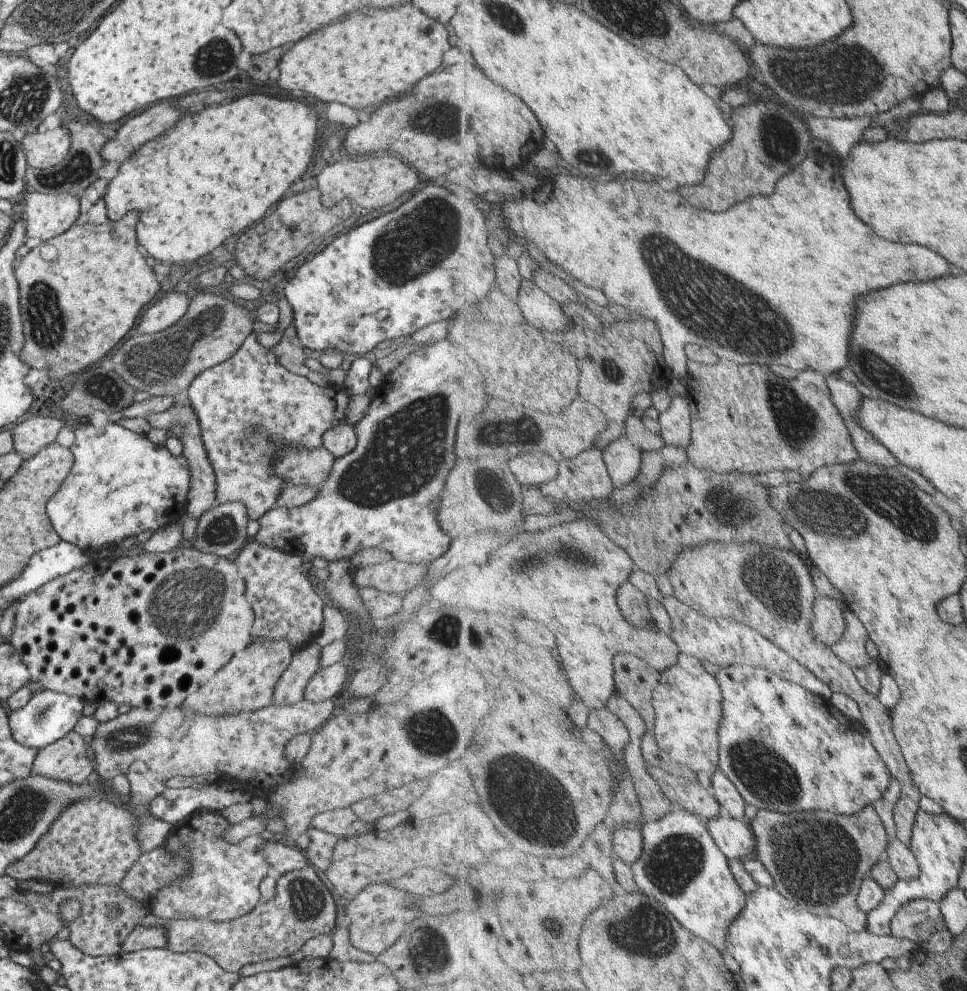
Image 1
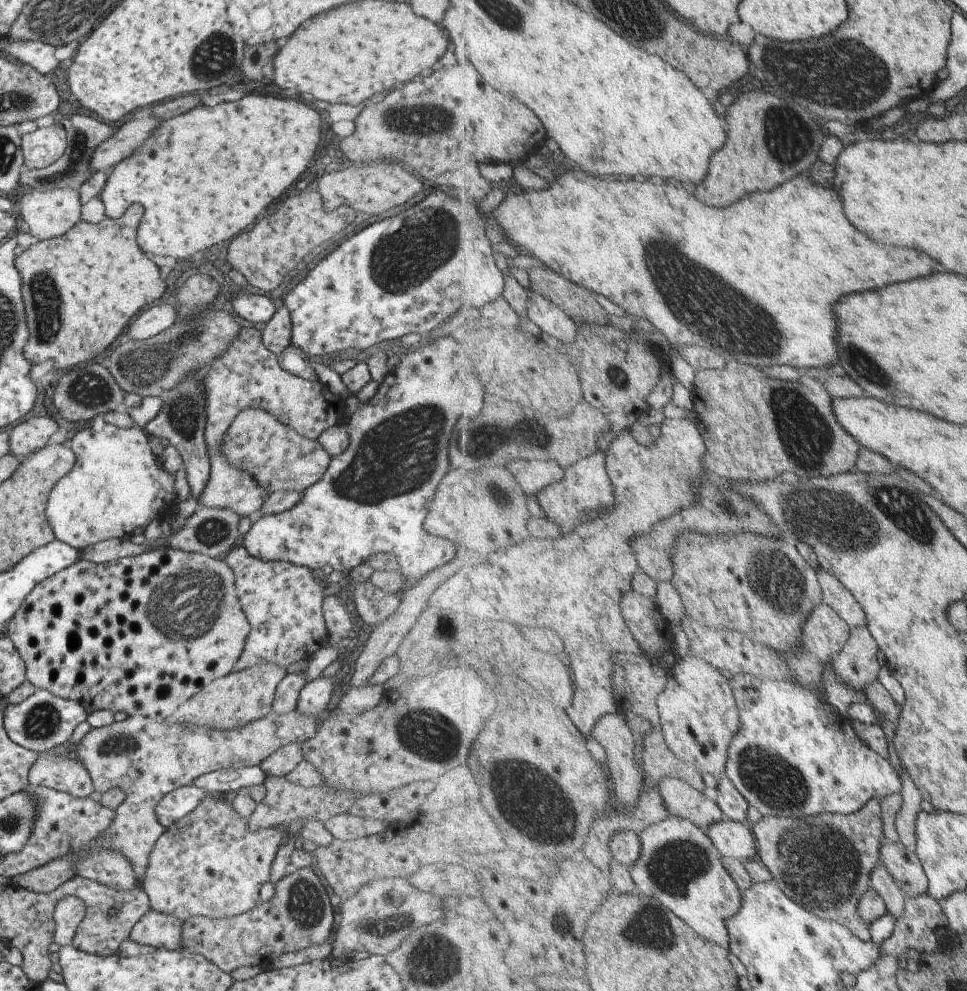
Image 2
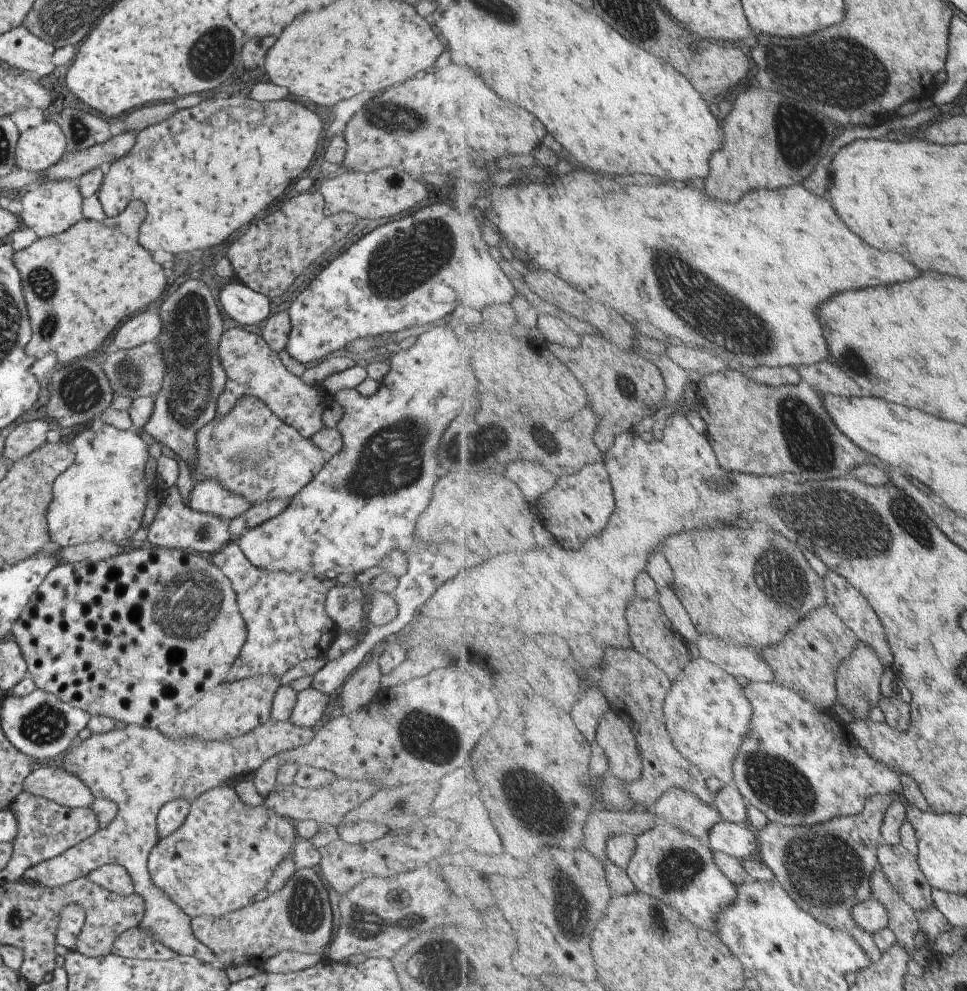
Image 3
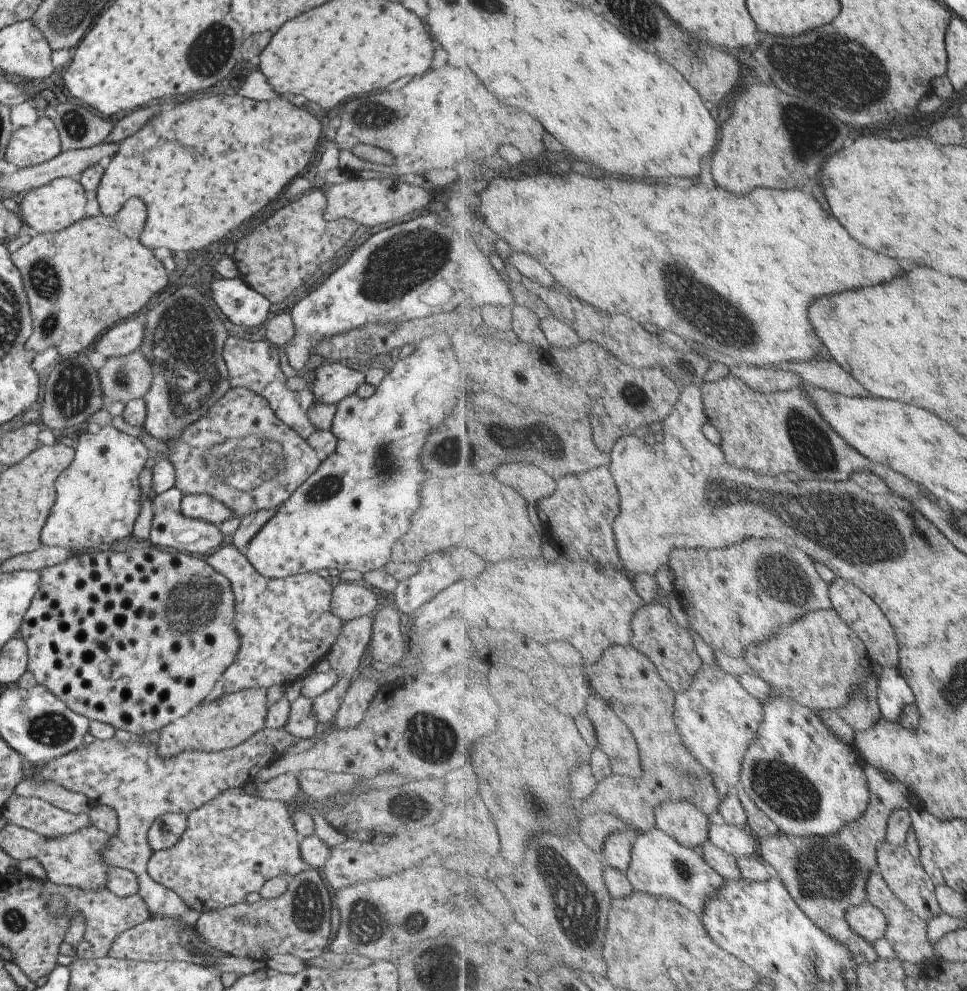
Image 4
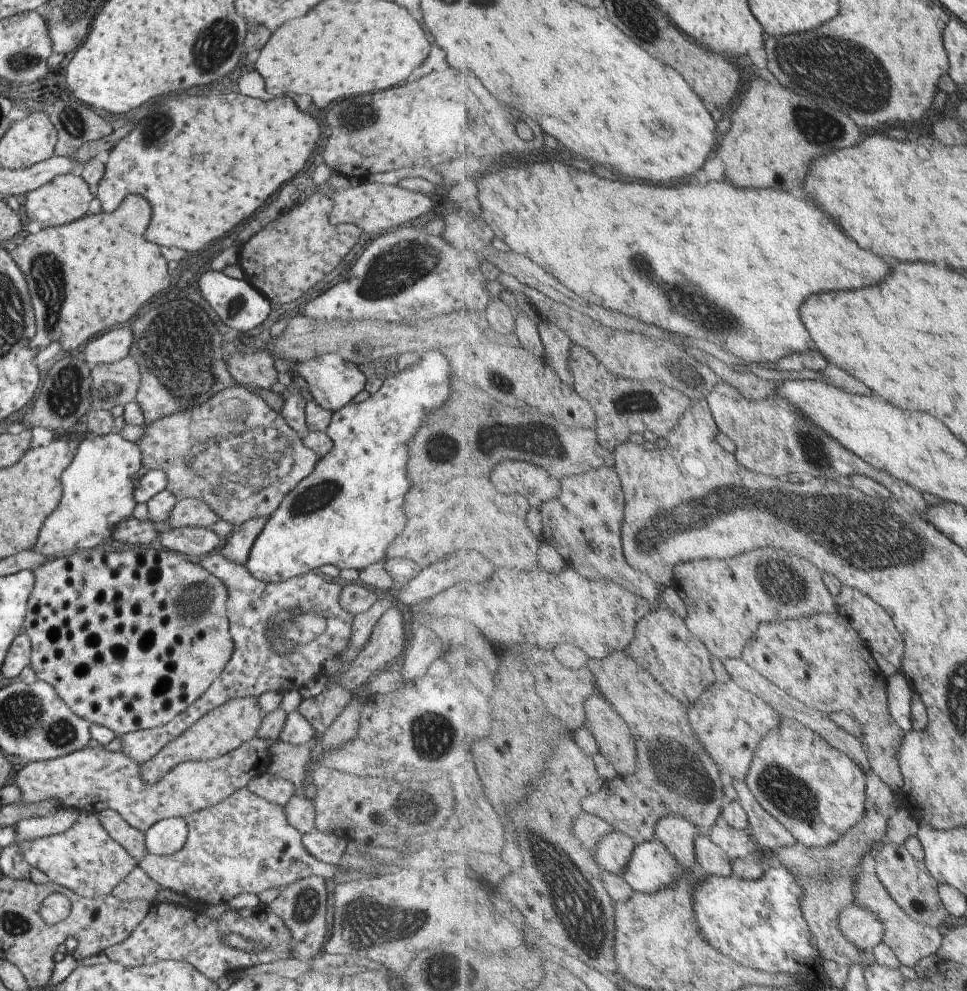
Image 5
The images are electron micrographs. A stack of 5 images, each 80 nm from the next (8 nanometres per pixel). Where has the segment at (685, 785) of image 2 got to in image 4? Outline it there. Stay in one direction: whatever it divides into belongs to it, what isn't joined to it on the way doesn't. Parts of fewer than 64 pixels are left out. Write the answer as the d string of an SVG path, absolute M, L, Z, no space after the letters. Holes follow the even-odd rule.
M667 801L656 810L657 823L656 828L661 829L665 834L673 837L682 845L690 849L701 850L704 844L710 838L711 817L701 812L690 801Z

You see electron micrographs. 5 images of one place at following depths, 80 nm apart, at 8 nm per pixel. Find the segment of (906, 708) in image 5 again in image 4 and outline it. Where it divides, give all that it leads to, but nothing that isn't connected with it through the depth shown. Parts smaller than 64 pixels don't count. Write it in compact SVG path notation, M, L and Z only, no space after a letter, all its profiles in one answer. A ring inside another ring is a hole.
M897 668L881 669L879 680L877 680L877 702L881 716L887 722L900 724L902 706L914 703L914 693L903 680L900 670Z

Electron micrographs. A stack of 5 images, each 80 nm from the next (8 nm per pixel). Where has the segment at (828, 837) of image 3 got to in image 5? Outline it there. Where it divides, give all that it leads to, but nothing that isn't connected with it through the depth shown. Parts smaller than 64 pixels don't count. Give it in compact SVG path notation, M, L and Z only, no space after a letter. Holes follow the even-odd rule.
M872 770L866 772L867 806L863 820L850 828L836 843L828 847L808 847L799 843L792 847L772 852L771 861L789 867L804 888L802 911L813 932L814 946L821 960L833 960L843 966L849 964L875 963L872 954L860 951L844 935L840 924L843 909L854 904L857 899L857 876L861 871L861 860L867 853L877 852L874 846L878 840L889 842L890 818L895 814L896 796L894 790Z

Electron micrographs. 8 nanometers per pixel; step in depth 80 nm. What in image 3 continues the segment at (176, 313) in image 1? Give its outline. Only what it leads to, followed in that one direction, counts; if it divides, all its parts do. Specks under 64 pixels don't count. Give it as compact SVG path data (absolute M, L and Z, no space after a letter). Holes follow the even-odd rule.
M141 312L133 316L131 320L125 320L121 324L121 332L115 330L111 334L111 343L106 348L113 350L129 350L139 345L146 345L153 342L158 336L162 323L155 312Z

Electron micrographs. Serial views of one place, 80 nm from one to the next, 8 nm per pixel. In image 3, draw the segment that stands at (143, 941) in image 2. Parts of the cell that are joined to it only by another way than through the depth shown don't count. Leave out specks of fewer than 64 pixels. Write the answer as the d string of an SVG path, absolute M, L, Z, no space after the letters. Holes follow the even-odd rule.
M269 719L243 736L224 741L166 739L158 729L146 729L139 725L111 729L100 735L91 734L86 740L77 741L71 746L58 759L59 766L66 773L80 779L93 798L114 802L115 818L105 829L98 829L60 855L33 865L24 872L23 878L28 883L55 888L85 877L88 871L103 865L122 866L131 877L134 893L144 902L142 919L137 928L147 931L177 955L195 957L219 969L222 964L192 935L190 916L173 901L165 898L164 892L151 882L146 869L146 858L158 841L156 814L163 804L187 796L187 791L203 794L209 789L224 786L232 777L255 771L269 756L307 744L314 733L315 730L293 726L289 720Z

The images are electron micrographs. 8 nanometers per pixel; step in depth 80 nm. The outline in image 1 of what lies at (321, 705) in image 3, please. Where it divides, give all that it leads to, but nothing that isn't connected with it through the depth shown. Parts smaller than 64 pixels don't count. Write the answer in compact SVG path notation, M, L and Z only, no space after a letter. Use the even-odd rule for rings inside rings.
M345 659L315 671L303 689L302 700L310 703L333 700L345 681L349 664Z

